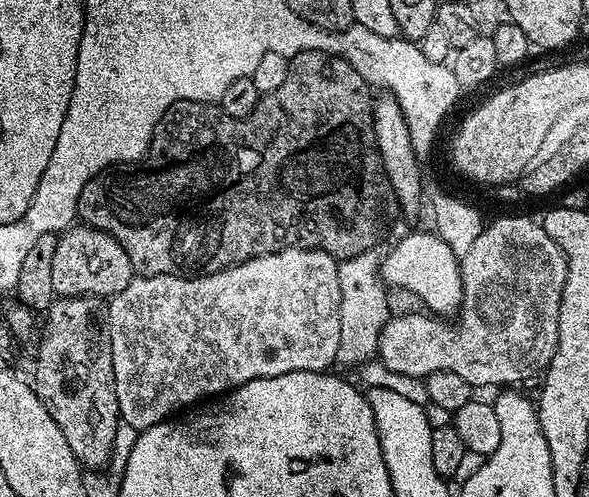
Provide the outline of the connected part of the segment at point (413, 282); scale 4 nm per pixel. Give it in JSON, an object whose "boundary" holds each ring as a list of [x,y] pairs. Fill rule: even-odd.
{"boundary":[[[433,230],[414,231],[406,235],[381,260],[383,284],[403,287],[423,303],[427,312],[438,317],[450,317],[462,306],[462,269],[459,256],[448,249],[445,241]],[[391,283],[391,284],[390,284]]]}

